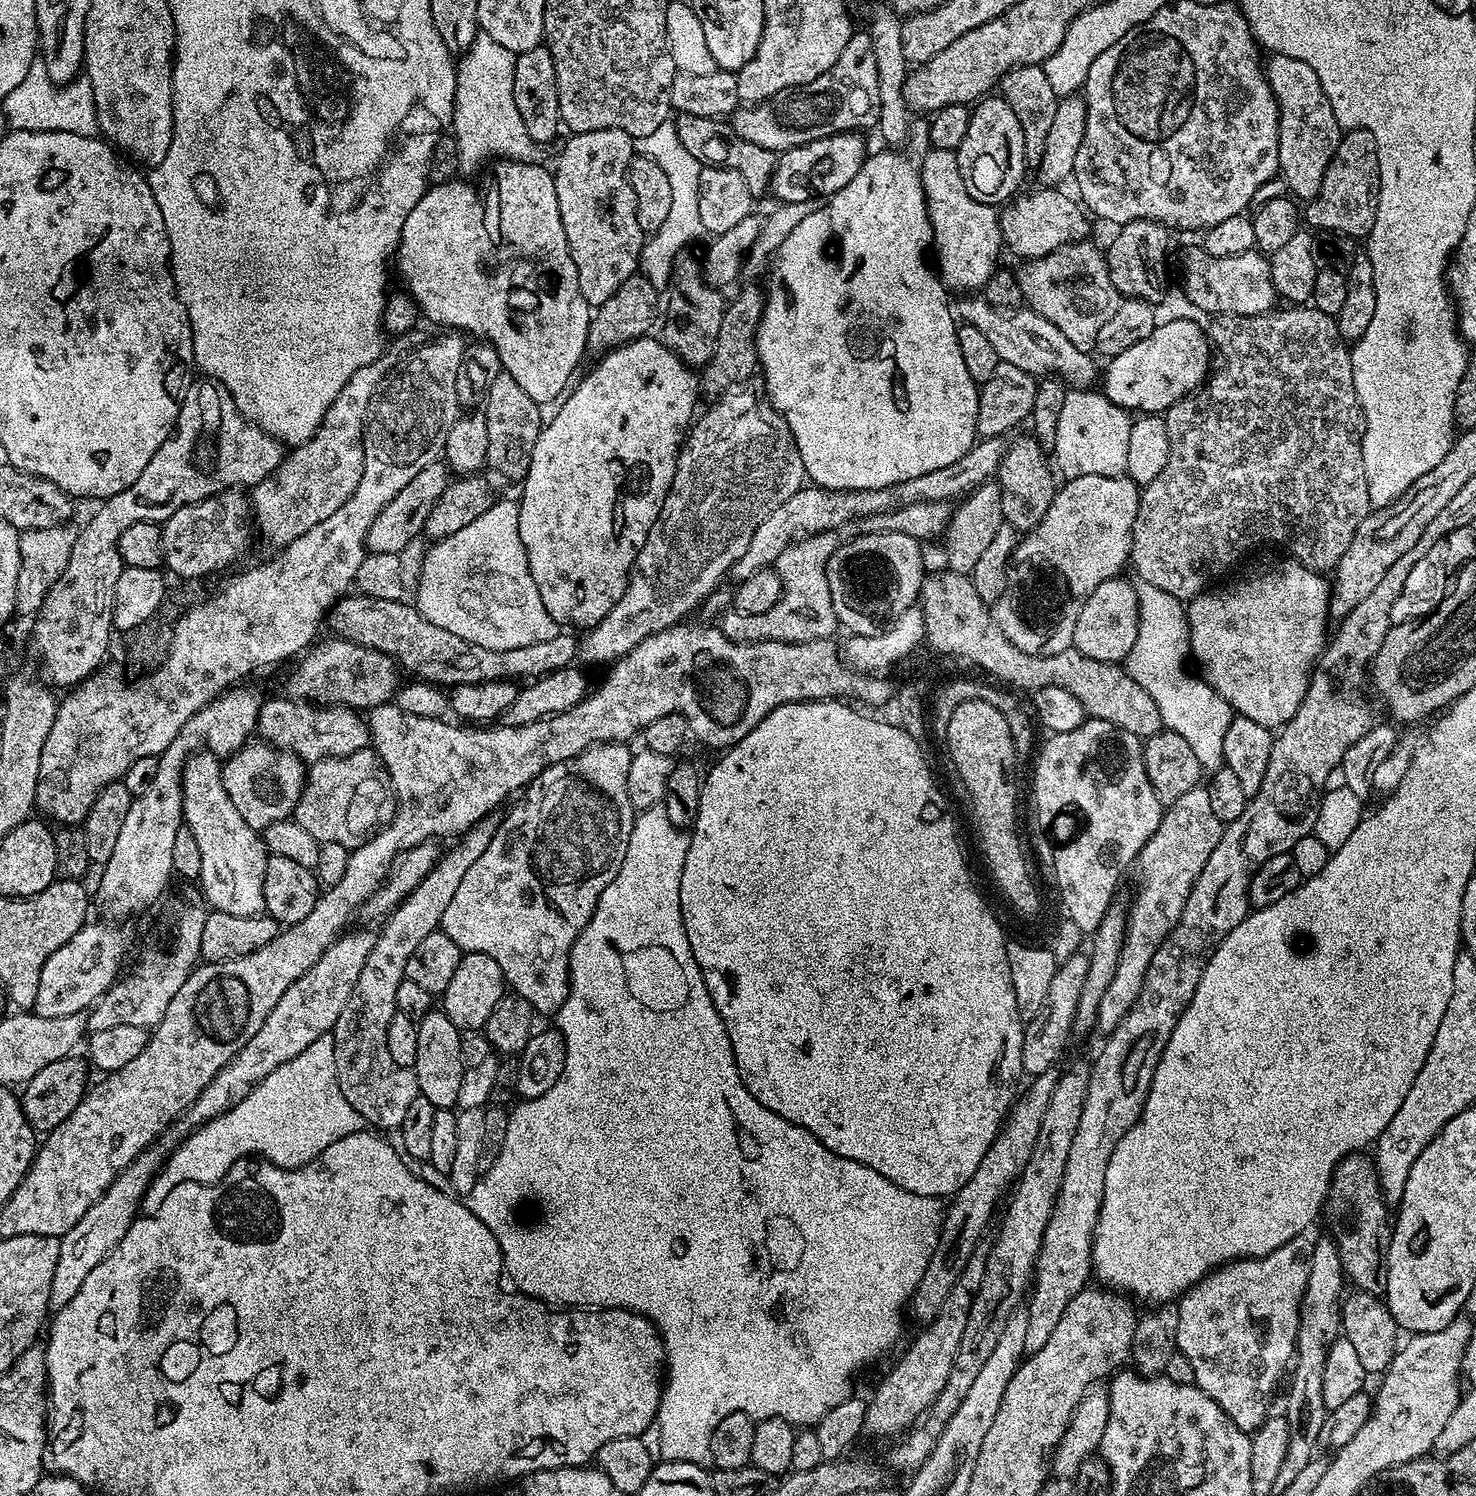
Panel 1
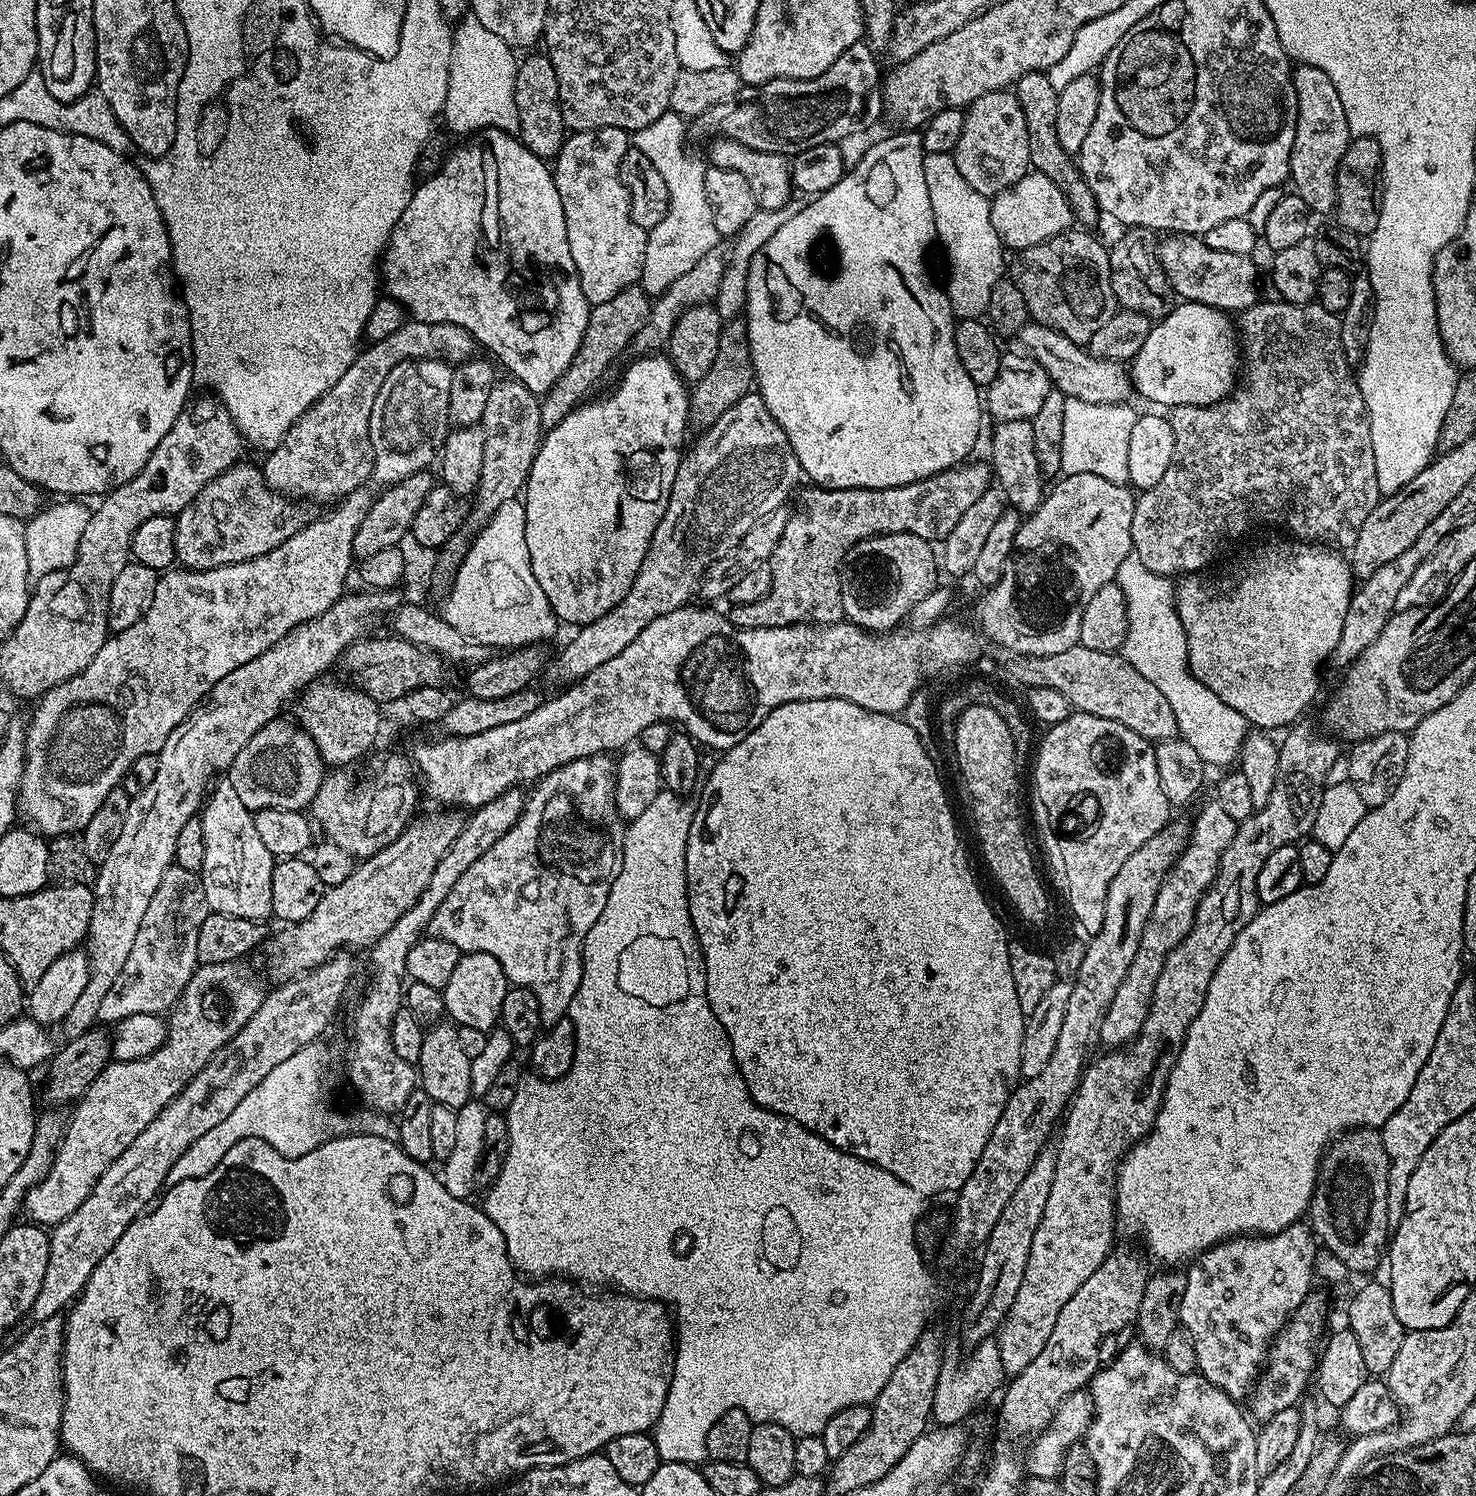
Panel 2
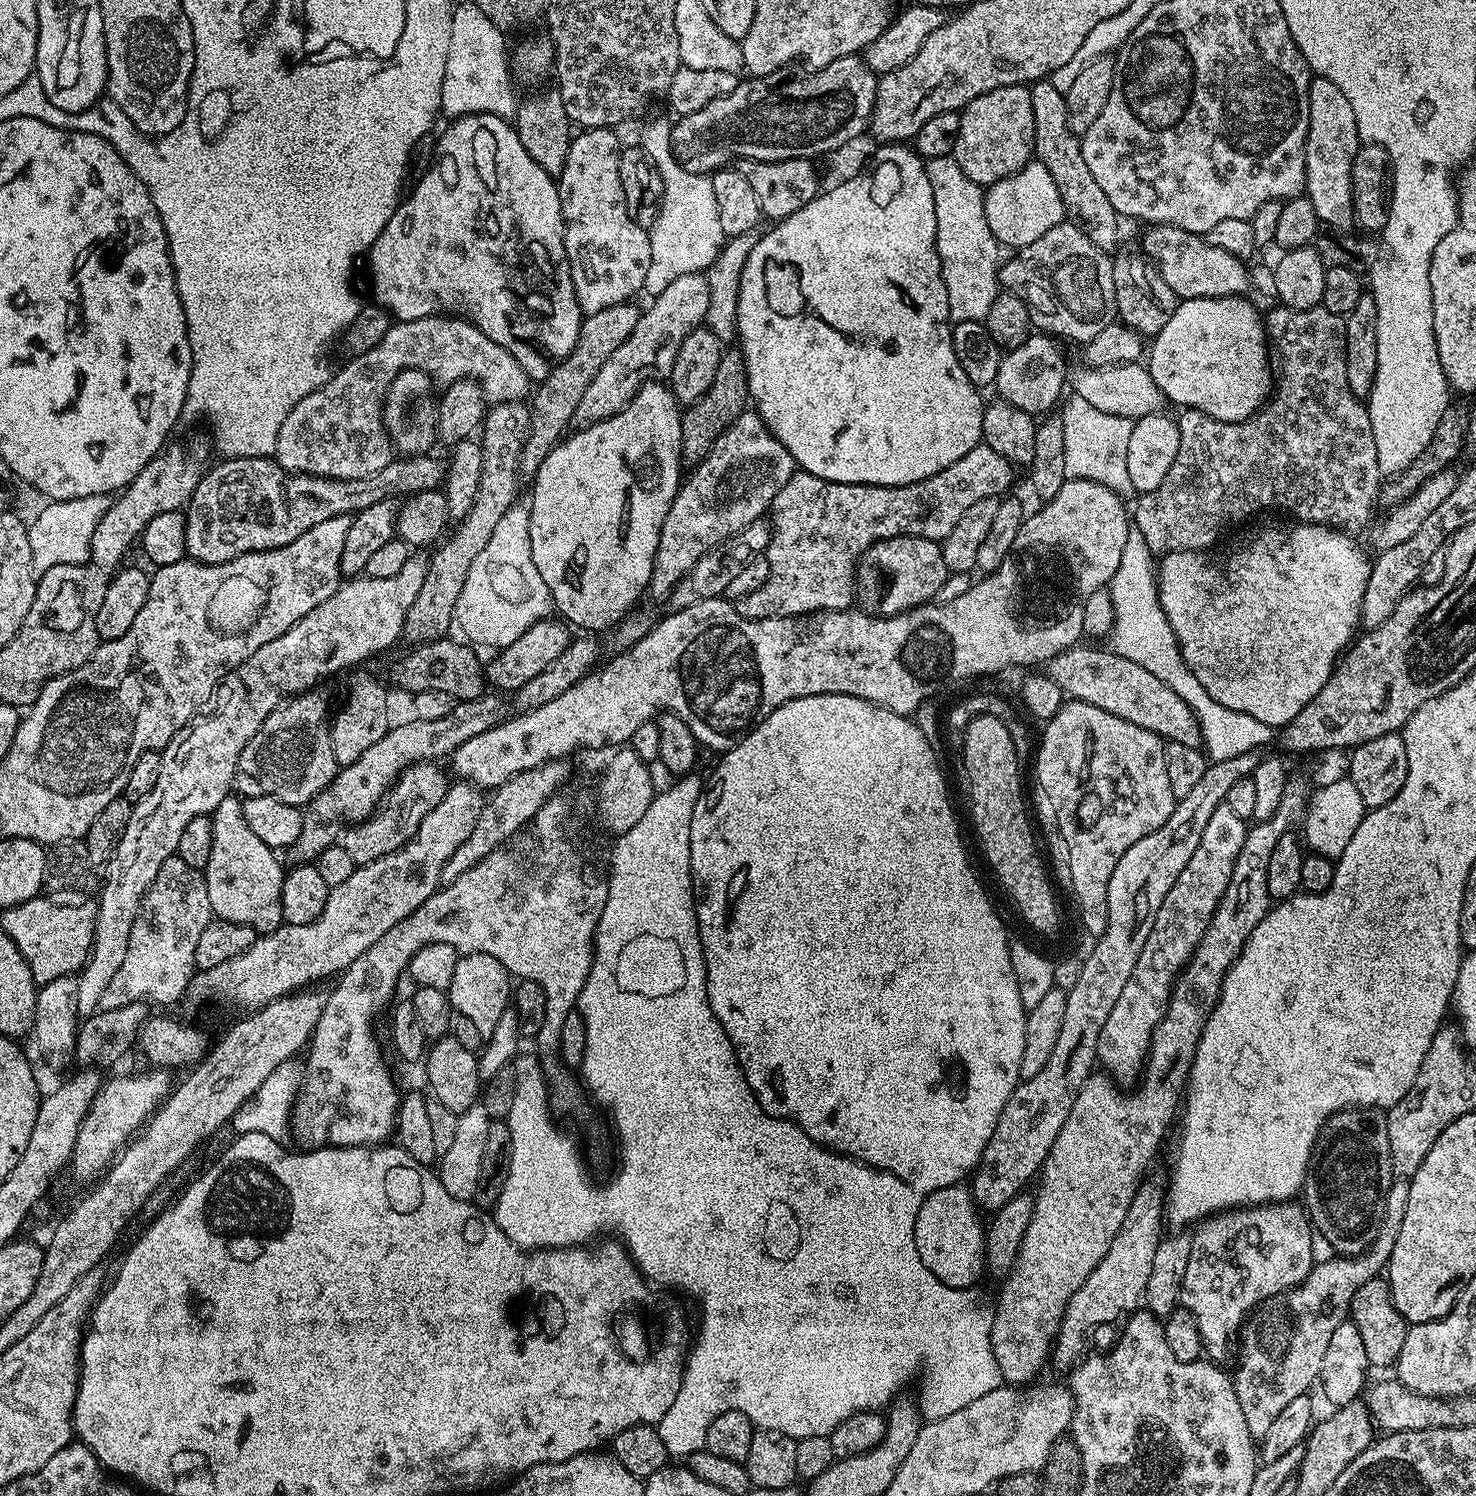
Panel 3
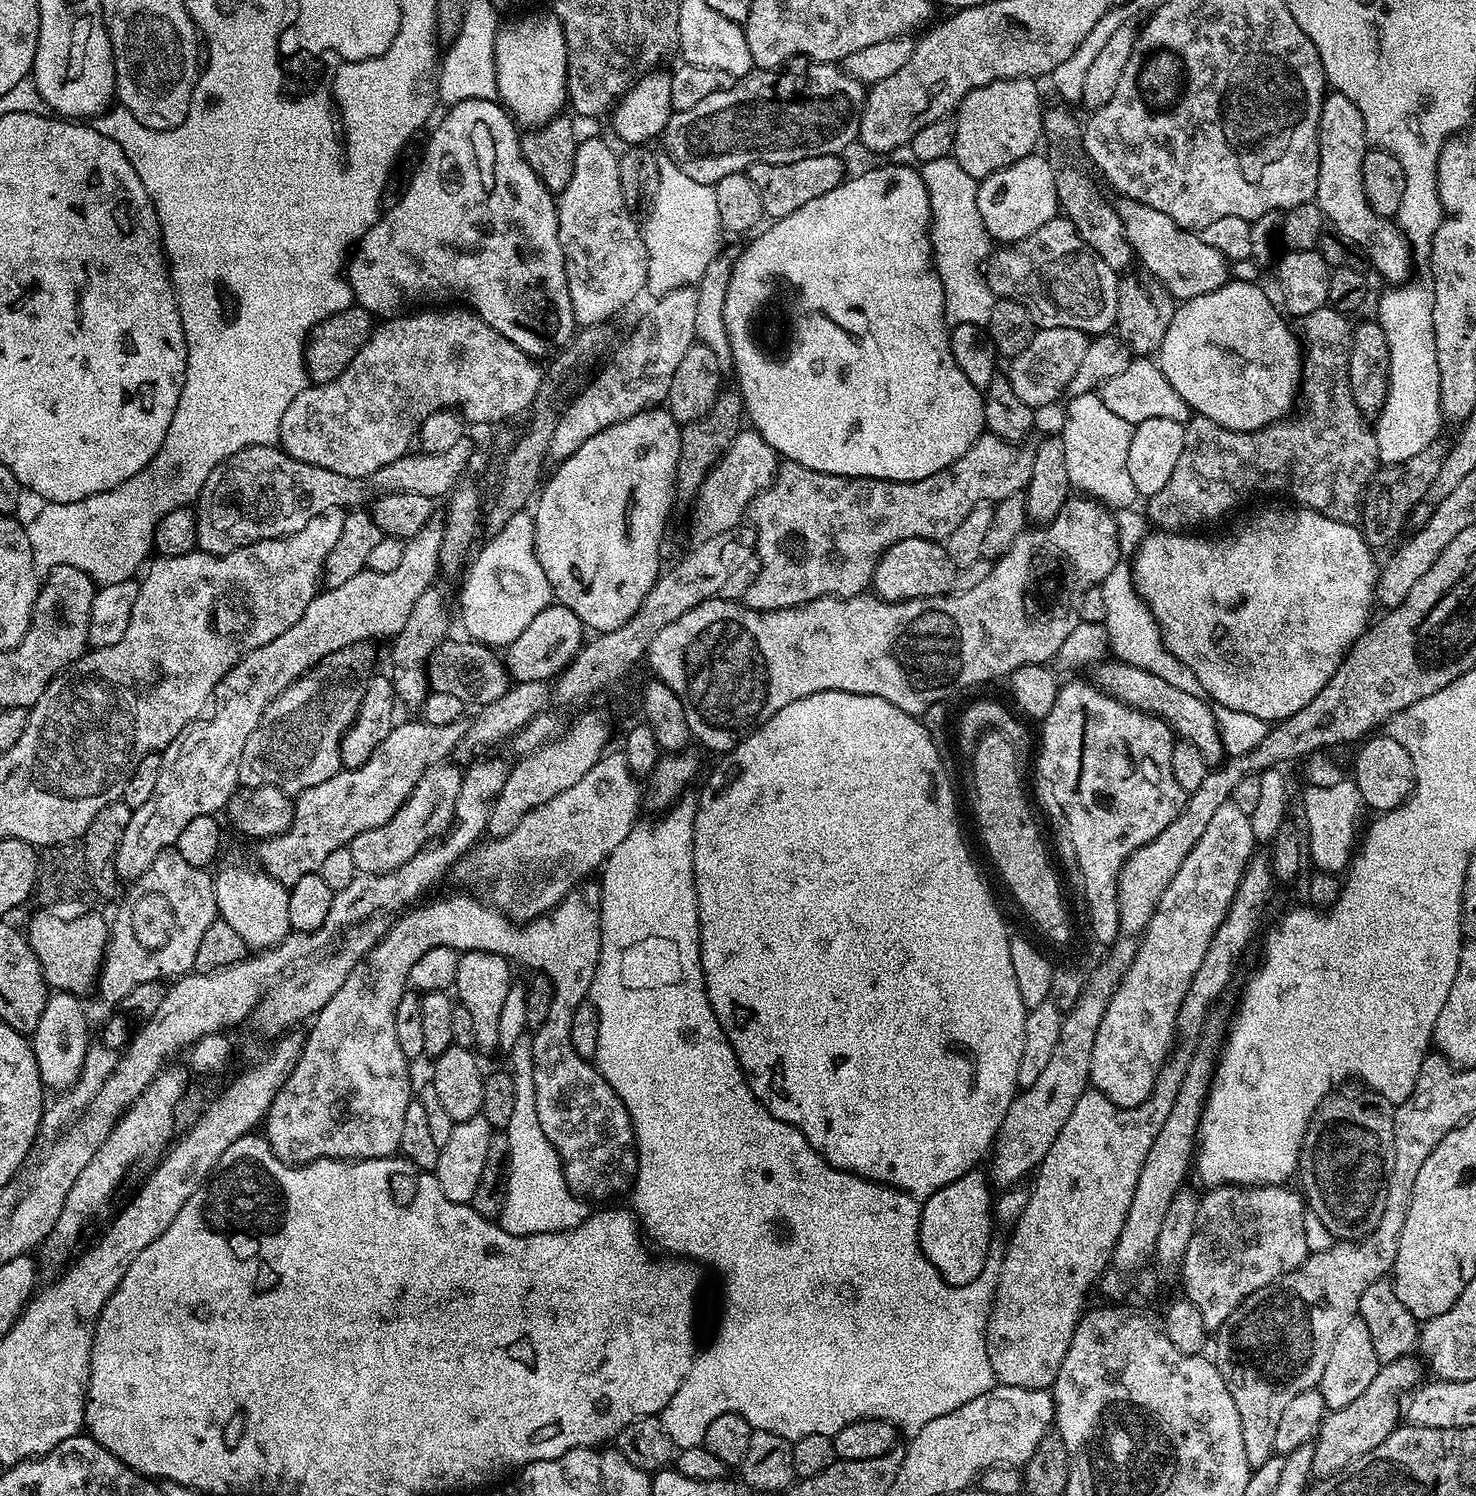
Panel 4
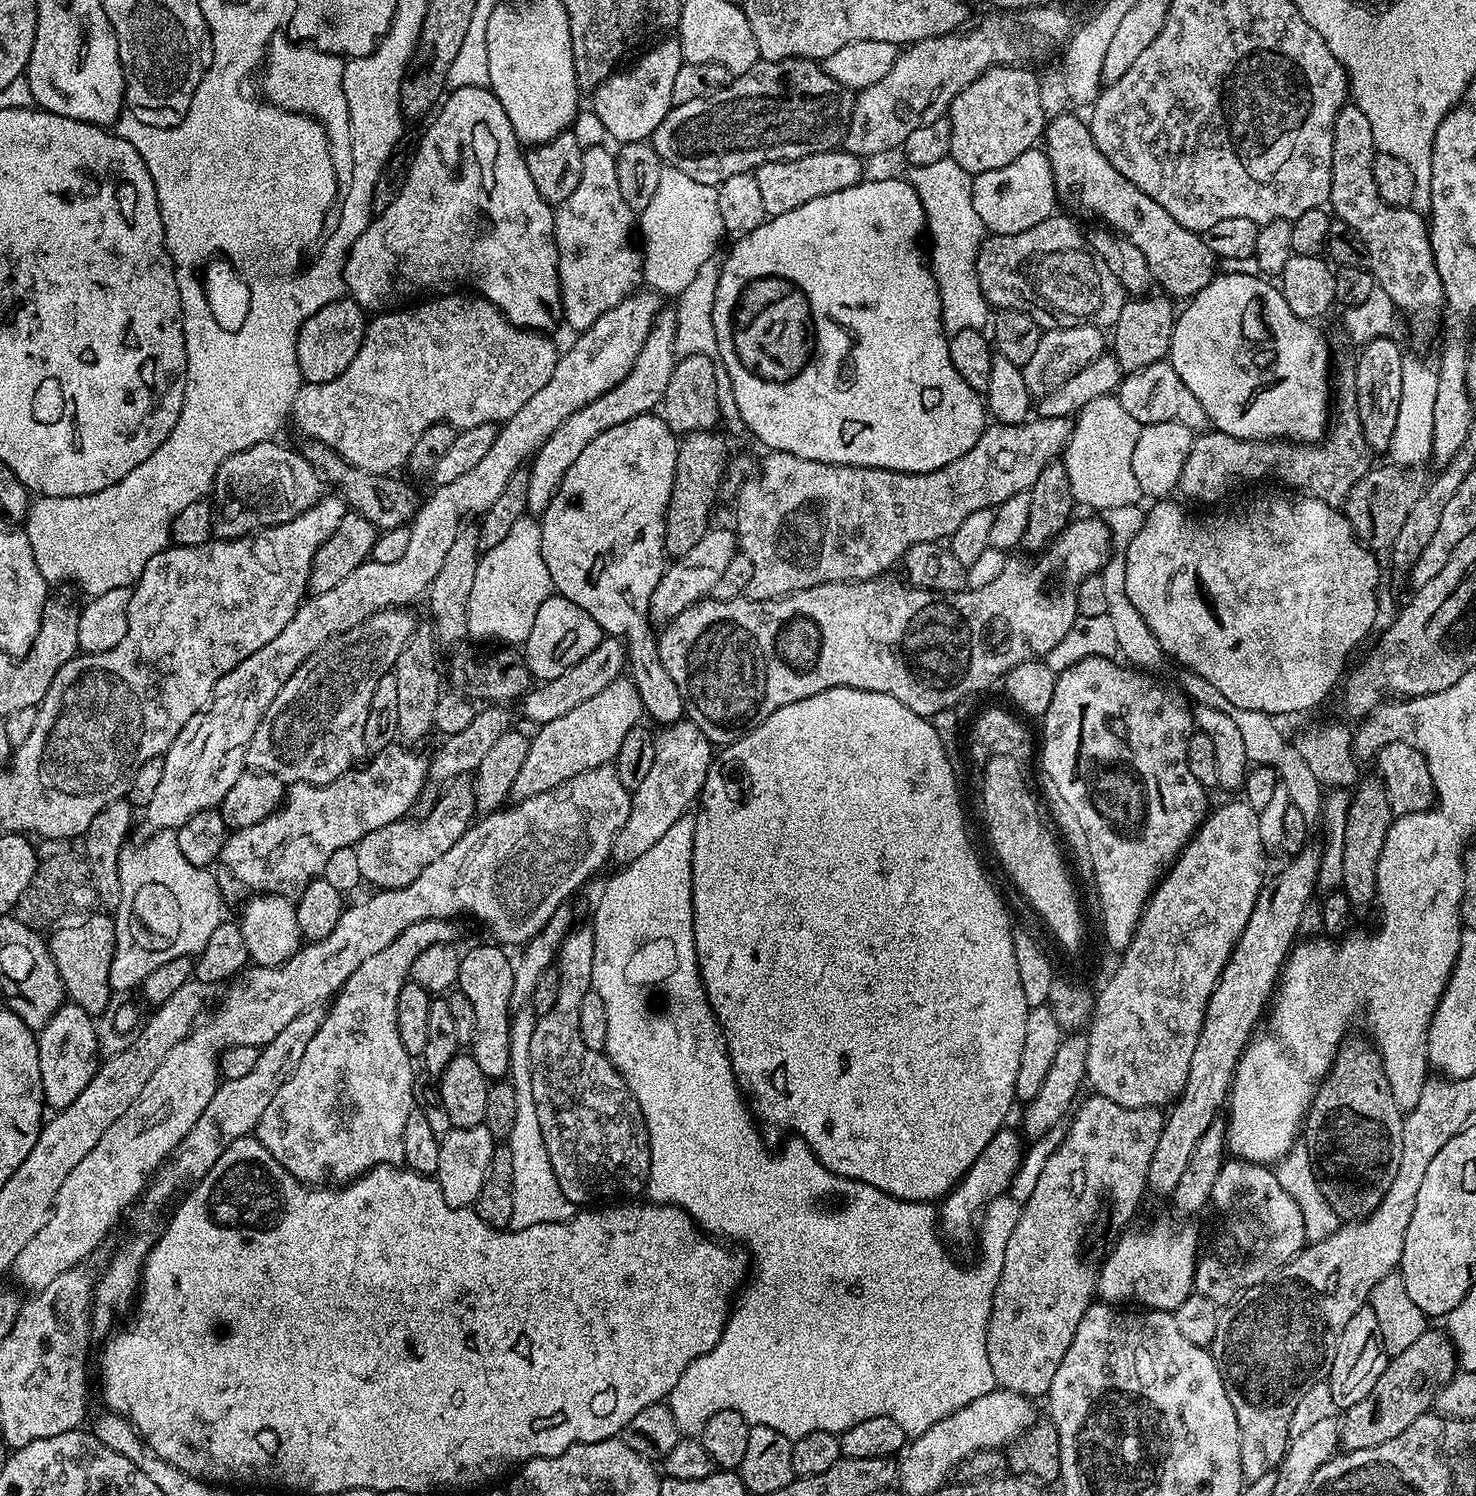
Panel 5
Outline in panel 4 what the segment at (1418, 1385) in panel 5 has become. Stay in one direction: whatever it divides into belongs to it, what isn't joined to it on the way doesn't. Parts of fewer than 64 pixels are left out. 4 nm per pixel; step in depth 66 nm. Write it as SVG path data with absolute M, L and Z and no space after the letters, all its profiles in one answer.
M1409 1354L1381 1366L1378 1374L1374 1374L1374 1382L1370 1382L1366 1391L1354 1398L1350 1406L1331 1409L1325 1415L1312 1444L1313 1477L1332 1476L1342 1470L1342 1466L1354 1462L1354 1458L1362 1458L1362 1454L1370 1454L1374 1446L1382 1446L1382 1442L1386 1442L1389 1434L1401 1423L1402 1397L1411 1393L1422 1380L1420 1364L1414 1357L1415 1355Z

